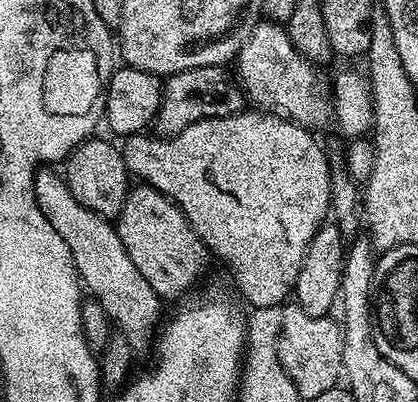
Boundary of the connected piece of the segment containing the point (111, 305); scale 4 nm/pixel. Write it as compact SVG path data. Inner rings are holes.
M53 170L38 171L38 176L31 180L31 192L32 195L33 192L37 195L37 204L49 223L46 225L57 232L63 242L67 242L78 277L83 281L88 295L101 303L114 329L124 334L134 353L141 354L148 348L150 351L155 340L155 331L163 320L162 297L151 290L151 282L147 282L147 278L139 274L135 262L131 262L116 227L104 216L95 214L95 210L87 210L87 206L83 206L71 194L64 179L58 173L56 176L49 171Z

